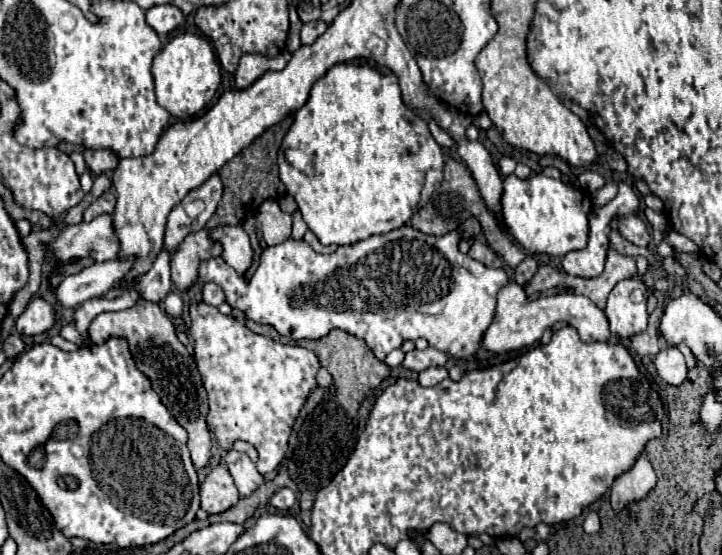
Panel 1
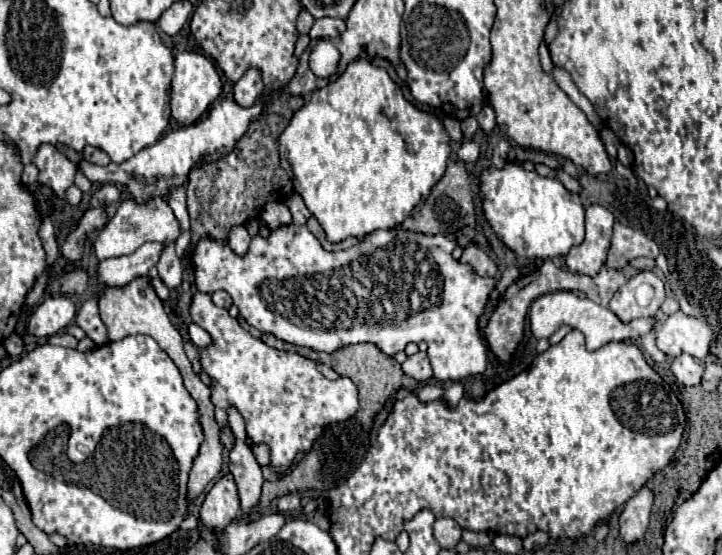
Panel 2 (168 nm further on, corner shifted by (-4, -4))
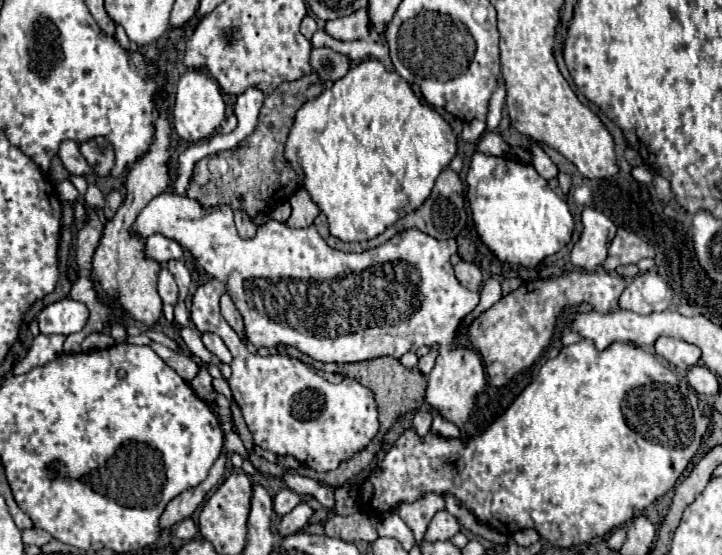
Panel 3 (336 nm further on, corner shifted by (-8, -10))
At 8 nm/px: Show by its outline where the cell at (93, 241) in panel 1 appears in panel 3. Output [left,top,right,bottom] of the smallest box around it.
[134,190,486,428]

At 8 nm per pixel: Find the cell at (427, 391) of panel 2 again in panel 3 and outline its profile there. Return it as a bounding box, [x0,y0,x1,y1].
[414,410,432,438]

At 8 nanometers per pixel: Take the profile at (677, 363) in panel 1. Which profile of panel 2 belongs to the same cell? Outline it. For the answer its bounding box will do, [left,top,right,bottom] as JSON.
[670,354,702,386]

